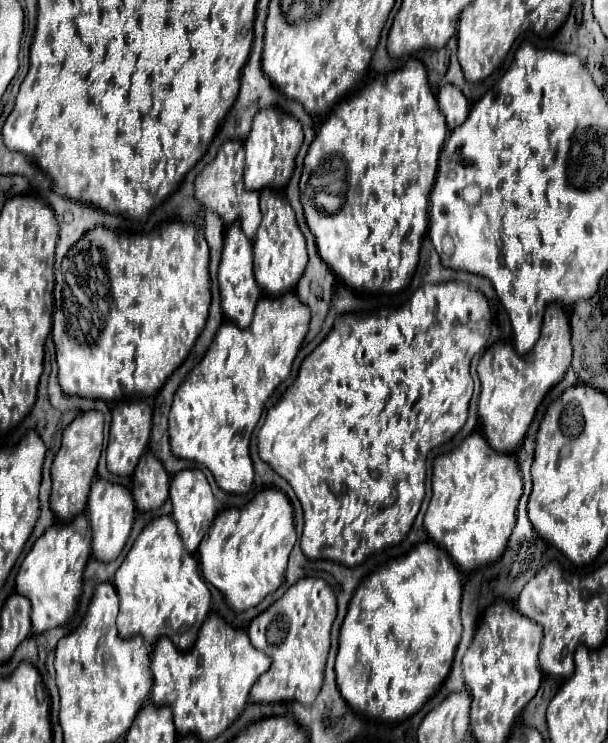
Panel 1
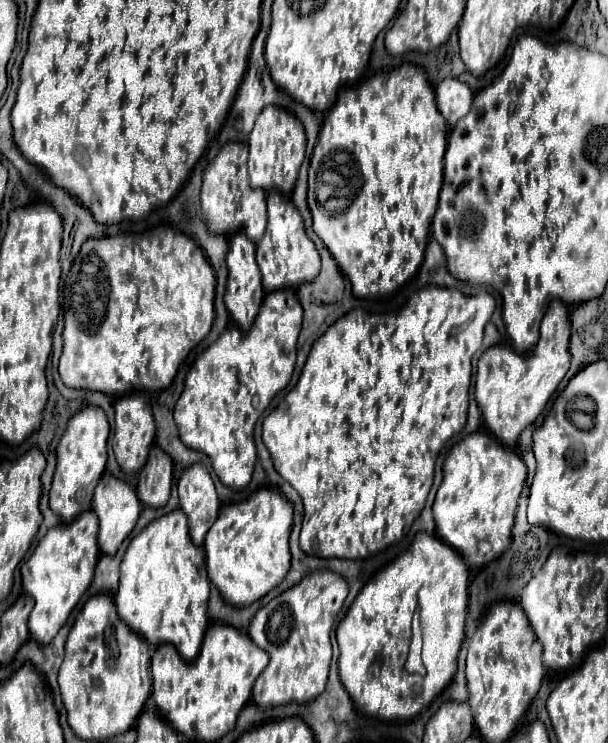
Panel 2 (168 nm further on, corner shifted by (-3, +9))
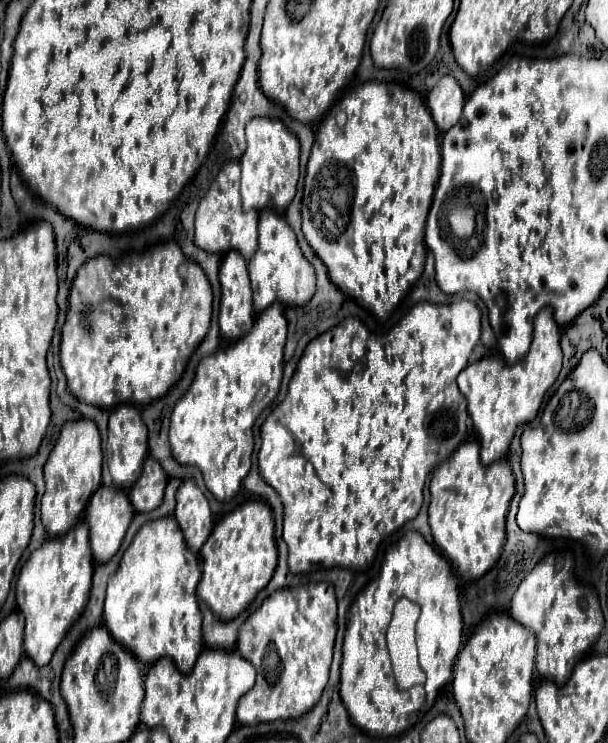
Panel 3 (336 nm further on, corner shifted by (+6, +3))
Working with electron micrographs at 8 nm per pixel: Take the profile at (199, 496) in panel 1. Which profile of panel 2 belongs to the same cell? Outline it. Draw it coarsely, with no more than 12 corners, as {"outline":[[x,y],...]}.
{"outline":[[203,463],[177,481],[189,535],[201,547],[219,513],[219,497]]}

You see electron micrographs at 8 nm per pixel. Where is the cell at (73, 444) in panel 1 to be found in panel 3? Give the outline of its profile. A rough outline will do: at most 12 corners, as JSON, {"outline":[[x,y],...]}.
{"outline":[[94,421],[66,423],[44,465],[42,523],[70,531],[100,485]]}

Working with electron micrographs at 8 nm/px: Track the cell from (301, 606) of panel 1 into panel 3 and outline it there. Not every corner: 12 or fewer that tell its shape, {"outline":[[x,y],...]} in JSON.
{"outline":[[330,583],[272,593],[240,627],[258,681],[238,723],[322,697],[338,631]]}

